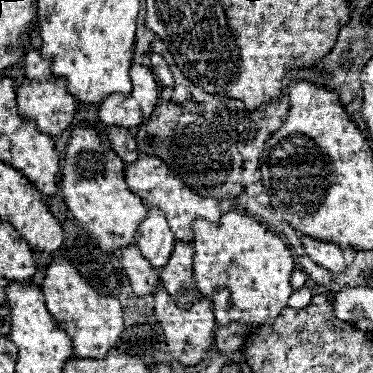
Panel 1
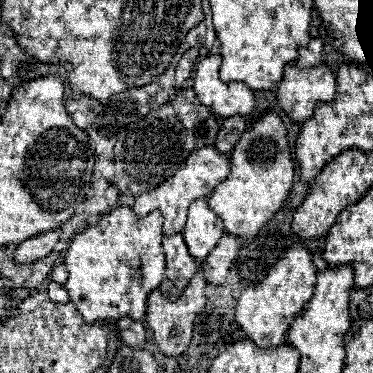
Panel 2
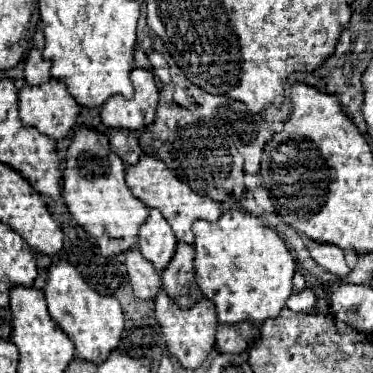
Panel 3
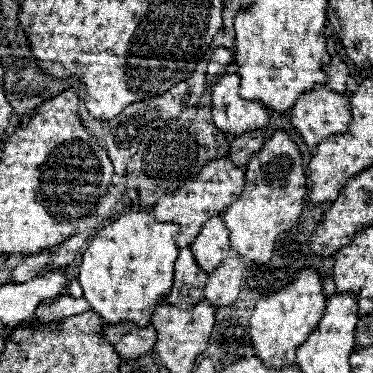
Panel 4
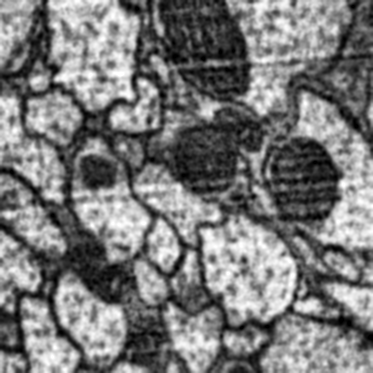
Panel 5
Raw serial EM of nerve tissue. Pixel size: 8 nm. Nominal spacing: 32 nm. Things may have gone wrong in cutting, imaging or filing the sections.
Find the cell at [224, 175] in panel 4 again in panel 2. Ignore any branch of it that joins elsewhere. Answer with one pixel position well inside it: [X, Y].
[205, 168]

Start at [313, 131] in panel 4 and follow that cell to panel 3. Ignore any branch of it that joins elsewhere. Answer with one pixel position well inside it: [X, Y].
[50, 109]

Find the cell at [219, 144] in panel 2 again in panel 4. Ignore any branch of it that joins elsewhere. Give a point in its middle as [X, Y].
[241, 149]

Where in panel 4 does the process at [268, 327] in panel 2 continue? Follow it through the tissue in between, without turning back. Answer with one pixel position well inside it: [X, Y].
[279, 324]

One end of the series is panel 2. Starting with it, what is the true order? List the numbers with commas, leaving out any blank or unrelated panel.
2, 1, 3, 5, 4

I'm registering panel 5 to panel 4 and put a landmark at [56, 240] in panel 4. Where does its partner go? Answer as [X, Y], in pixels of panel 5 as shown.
[321, 242]

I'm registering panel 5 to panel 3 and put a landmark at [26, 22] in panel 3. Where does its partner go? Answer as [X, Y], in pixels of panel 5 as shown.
[28, 27]

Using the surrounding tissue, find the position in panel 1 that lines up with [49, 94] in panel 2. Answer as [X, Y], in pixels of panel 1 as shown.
[301, 96]

